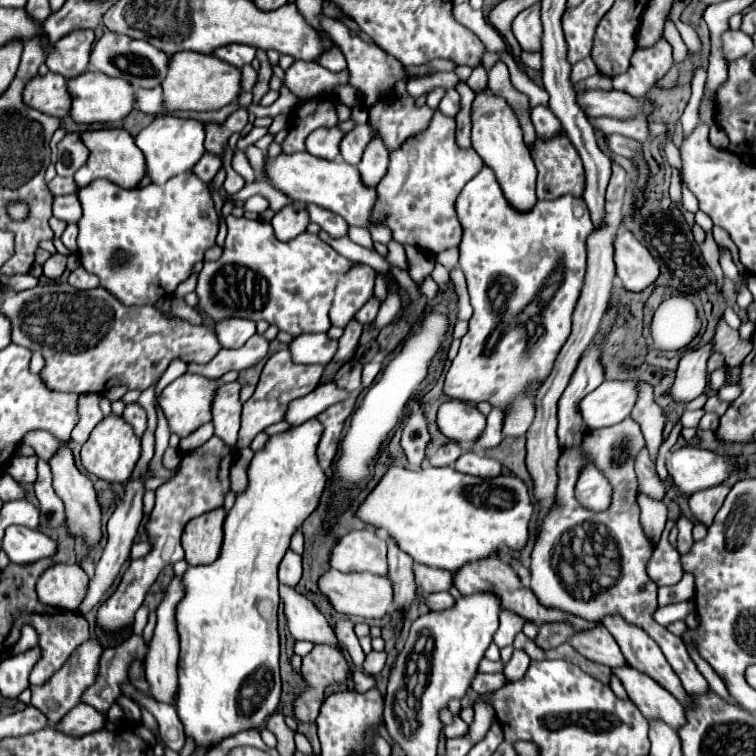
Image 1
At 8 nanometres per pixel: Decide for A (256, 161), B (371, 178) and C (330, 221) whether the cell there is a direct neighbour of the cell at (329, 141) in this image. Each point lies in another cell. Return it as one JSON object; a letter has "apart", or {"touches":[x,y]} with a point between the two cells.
{"A":"apart","B":"apart","C":"apart"}

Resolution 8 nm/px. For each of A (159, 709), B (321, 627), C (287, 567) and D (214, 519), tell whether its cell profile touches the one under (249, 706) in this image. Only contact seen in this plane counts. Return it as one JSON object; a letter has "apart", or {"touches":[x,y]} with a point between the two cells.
{"A":{"touches":[180,720]},"B":{"touches":[278,592]},"C":{"touches":[278,566]},"D":{"touches":[220,548]}}

